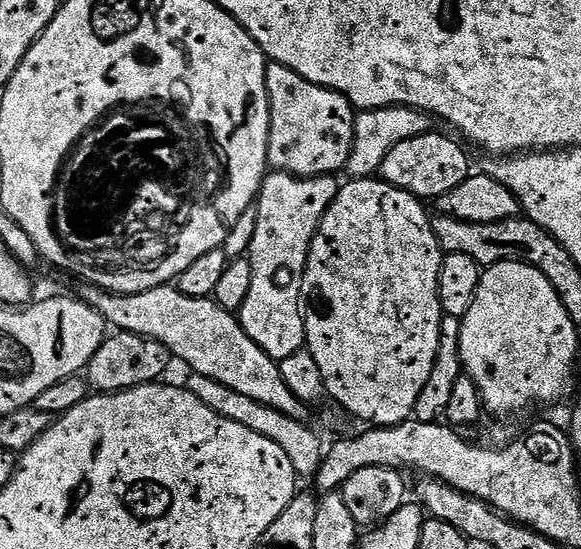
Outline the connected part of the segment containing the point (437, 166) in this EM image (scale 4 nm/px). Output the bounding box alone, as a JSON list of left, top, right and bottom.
[378,130,470,202]

